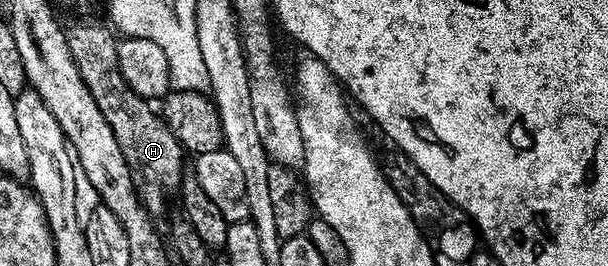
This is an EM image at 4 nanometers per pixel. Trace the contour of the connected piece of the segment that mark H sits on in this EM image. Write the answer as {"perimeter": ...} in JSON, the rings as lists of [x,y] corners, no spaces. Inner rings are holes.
{"perimeter":[[[77,21],[65,29],[69,51],[77,63],[81,79],[93,96],[98,109],[105,116],[105,121],[113,130],[113,137],[121,148],[126,165],[132,171],[135,191],[147,213],[160,217],[167,209],[169,197],[182,186],[185,168],[185,152],[173,132],[168,129],[162,118],[151,109],[152,104],[133,93],[128,83],[121,77],[117,65],[118,38],[108,24],[95,21]]]}

